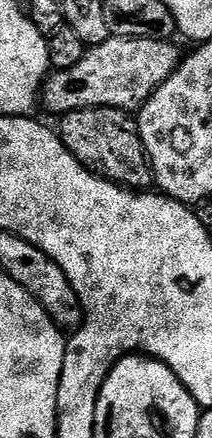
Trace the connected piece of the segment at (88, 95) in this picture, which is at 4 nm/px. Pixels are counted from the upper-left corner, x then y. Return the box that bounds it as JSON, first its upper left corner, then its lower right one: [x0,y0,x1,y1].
[42,35,182,117]

